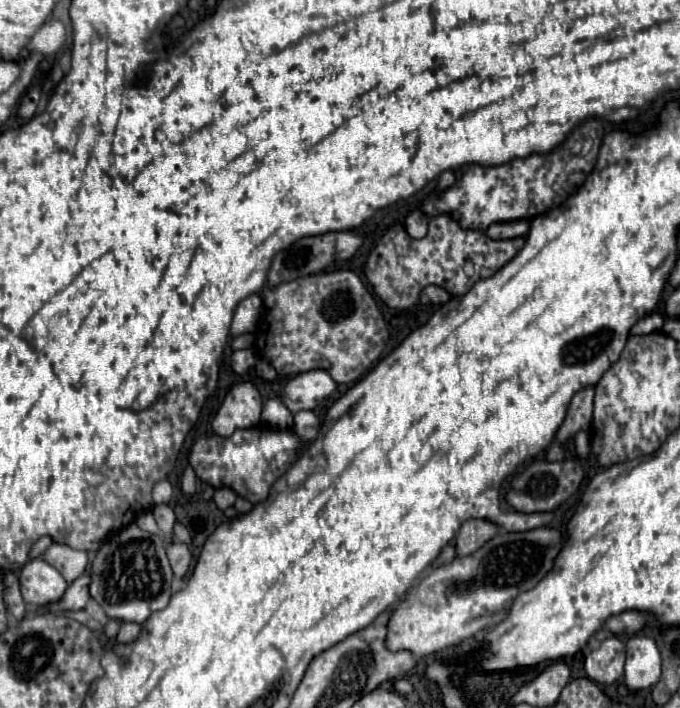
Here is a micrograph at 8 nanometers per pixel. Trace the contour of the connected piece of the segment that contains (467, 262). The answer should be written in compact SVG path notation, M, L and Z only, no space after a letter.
M437 215L429 221L429 231L423 239L407 235L401 223L395 223L383 231L371 249L363 273L373 291L393 309L409 309L417 303L419 291L427 285L439 285L449 295L461 297L479 279L497 273L509 259L517 255L525 239L493 241L483 231L463 229L451 215Z

